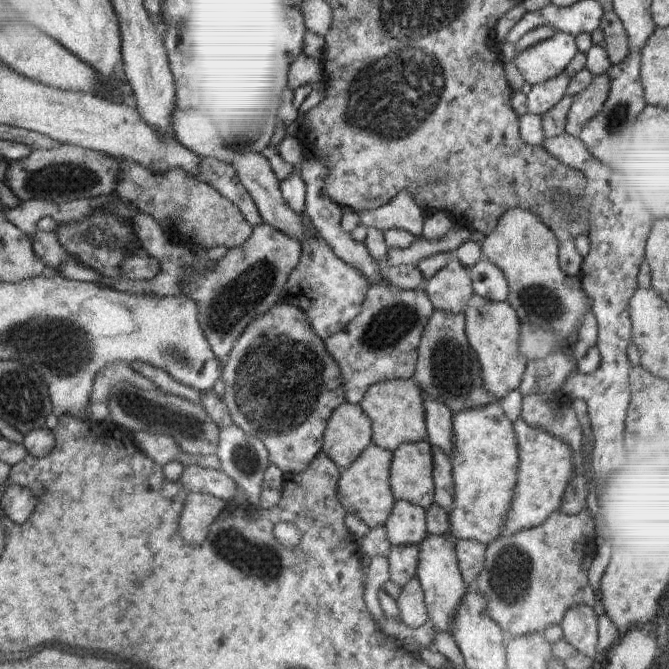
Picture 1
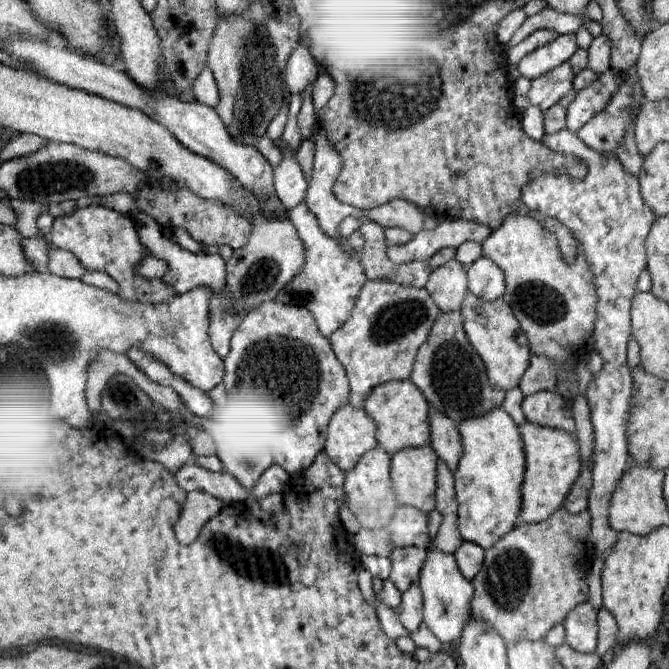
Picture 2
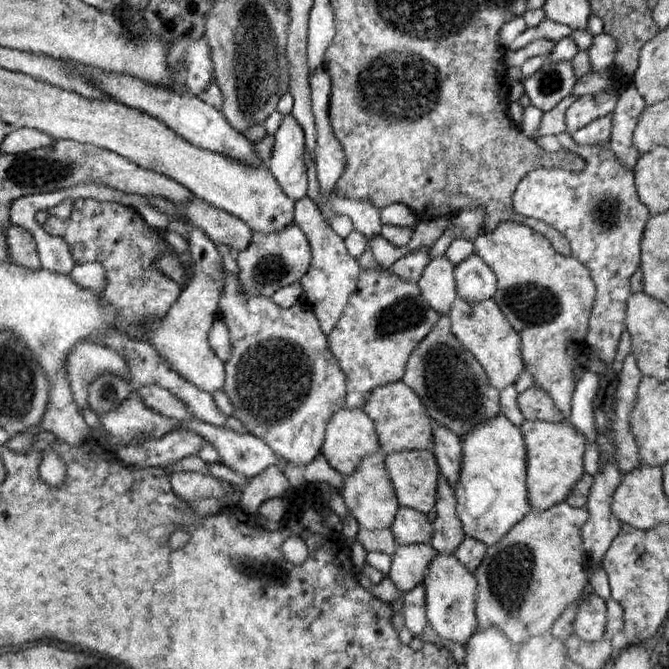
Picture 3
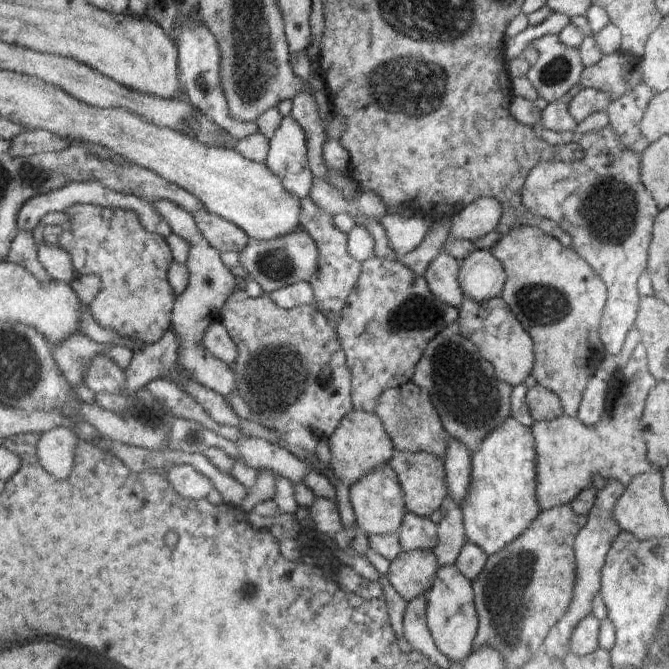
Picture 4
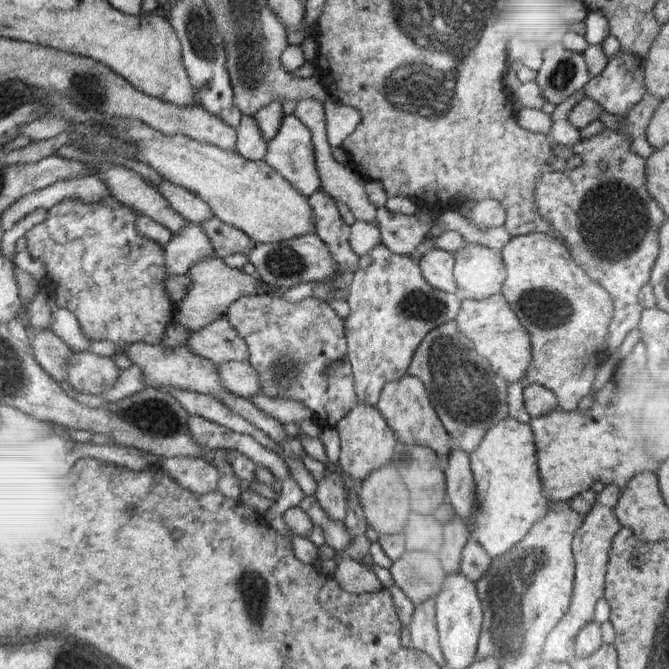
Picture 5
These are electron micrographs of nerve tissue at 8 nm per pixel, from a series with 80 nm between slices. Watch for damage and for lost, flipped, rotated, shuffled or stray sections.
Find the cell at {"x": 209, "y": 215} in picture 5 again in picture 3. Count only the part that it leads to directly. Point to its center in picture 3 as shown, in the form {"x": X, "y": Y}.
{"x": 0, "y": 178}

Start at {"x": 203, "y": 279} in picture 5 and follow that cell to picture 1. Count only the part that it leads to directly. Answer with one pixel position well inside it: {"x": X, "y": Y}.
{"x": 69, "y": 331}

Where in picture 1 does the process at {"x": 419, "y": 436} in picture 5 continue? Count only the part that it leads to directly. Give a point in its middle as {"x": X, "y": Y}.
{"x": 397, "y": 411}

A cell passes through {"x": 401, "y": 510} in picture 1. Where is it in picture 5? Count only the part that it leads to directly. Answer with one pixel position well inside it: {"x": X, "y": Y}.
{"x": 423, "y": 533}

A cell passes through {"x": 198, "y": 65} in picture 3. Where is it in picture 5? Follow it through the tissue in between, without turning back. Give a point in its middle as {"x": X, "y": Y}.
{"x": 203, "y": 49}

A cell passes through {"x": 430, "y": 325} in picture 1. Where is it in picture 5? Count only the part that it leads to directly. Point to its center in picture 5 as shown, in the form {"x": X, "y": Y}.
{"x": 467, "y": 397}

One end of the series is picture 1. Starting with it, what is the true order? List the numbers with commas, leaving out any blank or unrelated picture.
1, 2, 3, 4, 5

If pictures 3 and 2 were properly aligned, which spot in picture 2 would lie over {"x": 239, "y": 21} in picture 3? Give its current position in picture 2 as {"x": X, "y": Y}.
{"x": 239, "y": 26}

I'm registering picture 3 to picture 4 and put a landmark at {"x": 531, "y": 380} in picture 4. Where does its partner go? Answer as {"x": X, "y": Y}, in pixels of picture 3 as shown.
{"x": 523, "y": 380}

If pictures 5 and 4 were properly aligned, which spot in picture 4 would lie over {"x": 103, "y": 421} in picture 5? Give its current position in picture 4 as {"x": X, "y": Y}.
{"x": 102, "y": 415}

